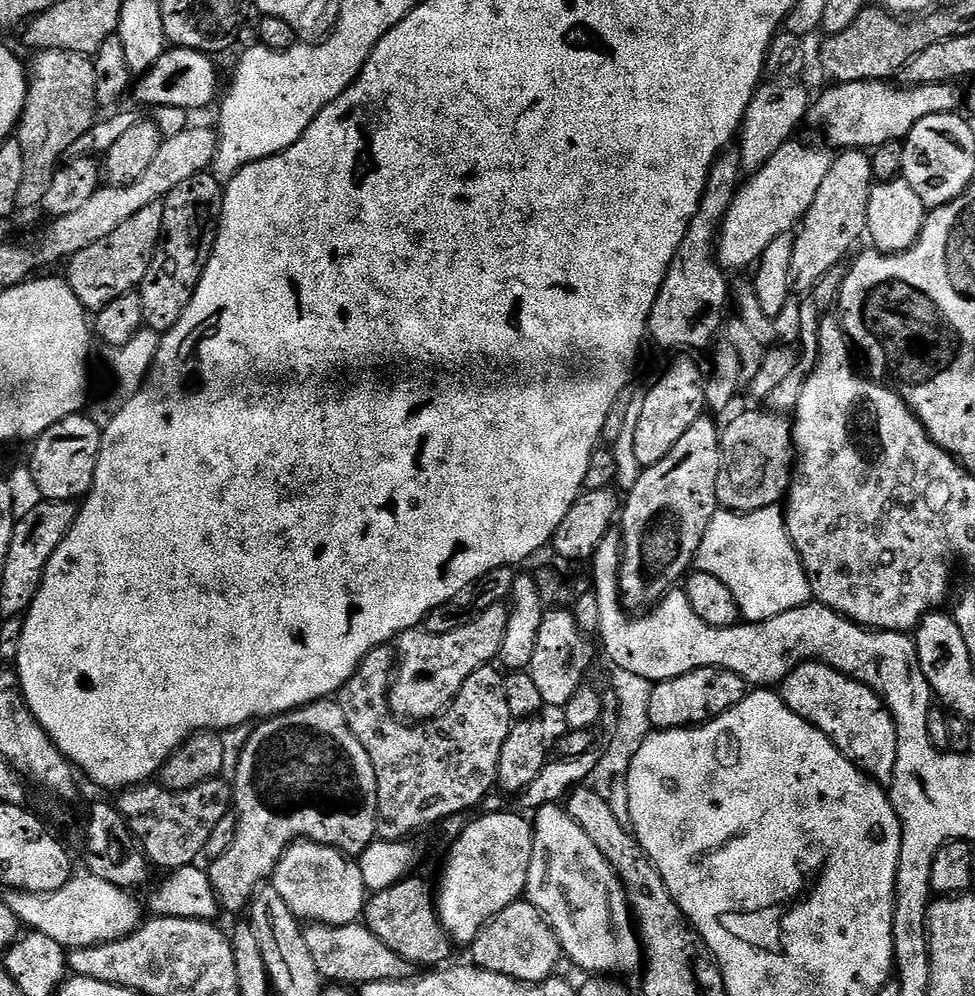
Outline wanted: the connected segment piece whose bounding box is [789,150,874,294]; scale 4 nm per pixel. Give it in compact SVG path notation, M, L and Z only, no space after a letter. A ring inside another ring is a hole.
M844 150L833 159L830 174L822 181L818 198L814 198L792 241L789 278L797 293L807 294L828 271L841 267L840 259L859 242L860 235L867 233L873 187L872 161L863 151Z

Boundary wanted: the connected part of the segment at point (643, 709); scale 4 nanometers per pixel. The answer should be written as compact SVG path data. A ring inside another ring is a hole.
M613 667L611 669L612 688L614 694L618 697L618 720L610 740L610 744L605 746L601 753L601 758L598 764L596 776L602 778L613 778L606 787L606 795L610 802L610 808L617 821L621 823L621 827L630 834L634 834L634 822L630 816L630 798L629 788L627 782L627 775L629 772L629 762L633 760L634 756L642 748L643 742L652 731L652 723L650 722L649 708L650 695L653 694L655 683L646 678L639 678L638 674L633 674L628 670Z

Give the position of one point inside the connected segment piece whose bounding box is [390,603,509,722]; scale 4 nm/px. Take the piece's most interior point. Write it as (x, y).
(432, 667)

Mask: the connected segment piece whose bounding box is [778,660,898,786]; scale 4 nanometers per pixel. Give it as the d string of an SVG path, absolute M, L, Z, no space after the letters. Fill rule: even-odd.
M805 660L779 685L778 692L794 714L826 733L861 772L867 772L881 786L891 785L898 758L898 734L891 713L874 689L829 664Z

